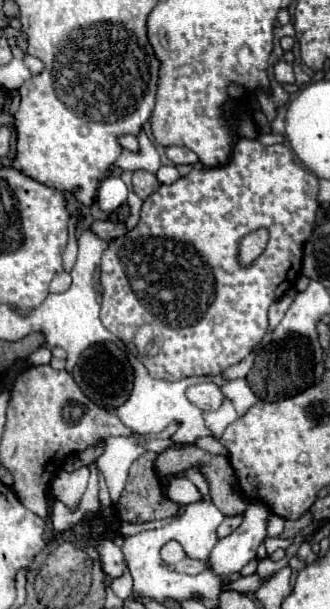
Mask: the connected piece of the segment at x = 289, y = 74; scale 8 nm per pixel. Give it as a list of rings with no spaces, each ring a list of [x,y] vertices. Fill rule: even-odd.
[[[279,60],[279,62],[273,66],[273,72],[275,72],[275,80],[277,80],[279,84],[295,82],[295,74],[293,74],[293,68],[291,68],[291,64],[287,64],[285,60]]]

